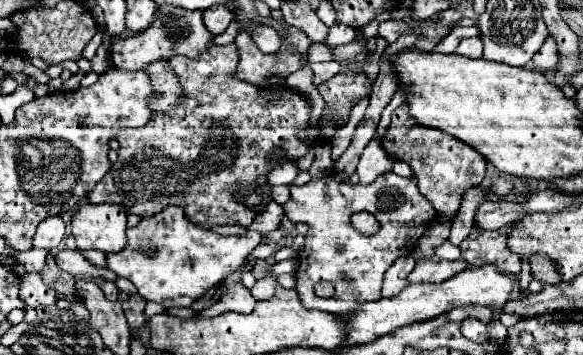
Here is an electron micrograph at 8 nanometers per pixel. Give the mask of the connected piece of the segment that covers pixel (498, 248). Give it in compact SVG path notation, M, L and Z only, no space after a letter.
M472 230L470 236L462 242L460 250L462 250L462 260L470 268L492 264L502 274L520 276L520 262L510 254L506 236L500 232Z

